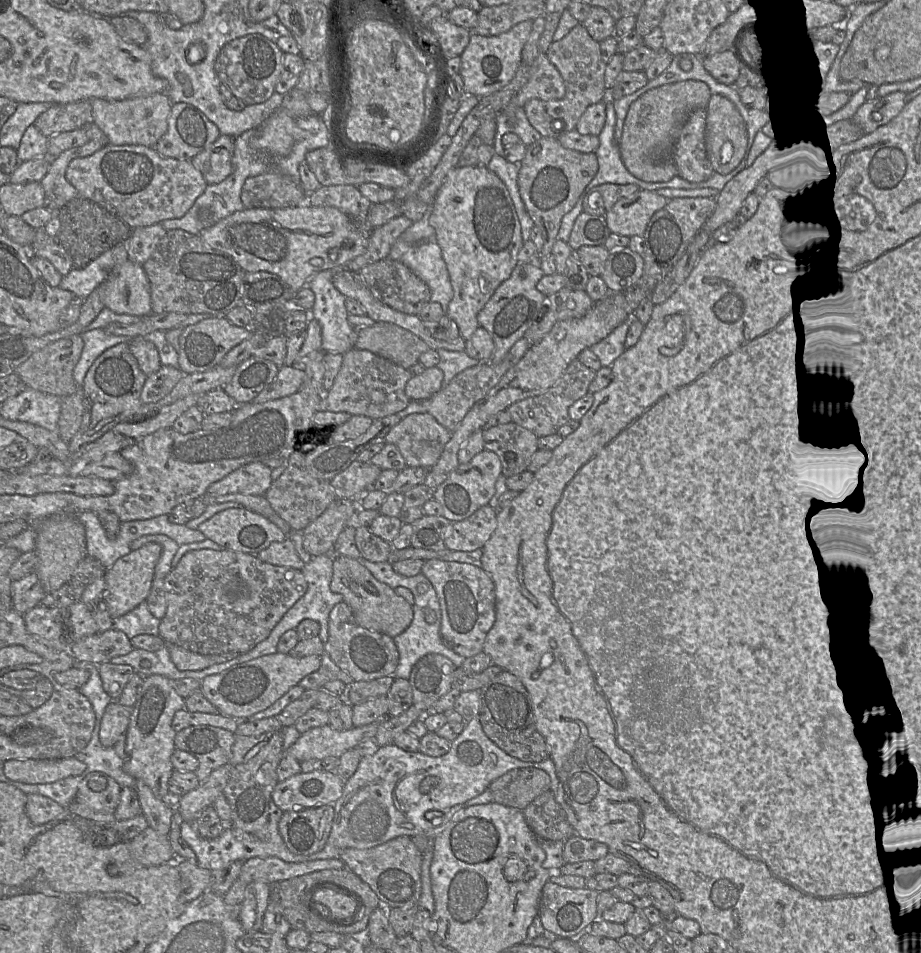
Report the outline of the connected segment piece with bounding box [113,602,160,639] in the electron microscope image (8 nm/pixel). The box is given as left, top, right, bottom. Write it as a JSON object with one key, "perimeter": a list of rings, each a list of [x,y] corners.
{"perimeter":[[[146,602],[140,603],[130,612],[114,618],[113,627],[123,631],[130,639],[140,634],[159,634],[160,619],[149,611]]]}

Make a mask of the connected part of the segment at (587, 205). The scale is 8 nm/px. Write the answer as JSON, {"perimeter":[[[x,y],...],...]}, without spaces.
{"perimeter":[[[607,183],[596,186],[584,199],[583,211],[604,217],[618,200],[629,197],[640,190],[639,186],[634,184]]]}

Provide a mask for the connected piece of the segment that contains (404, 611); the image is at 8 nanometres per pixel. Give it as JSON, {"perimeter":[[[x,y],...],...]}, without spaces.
{"perimeter":[[[343,555],[334,556],[330,587],[334,593],[344,597],[344,602],[352,610],[355,620],[366,629],[394,638],[403,633],[412,623],[413,606],[393,588],[377,580],[359,560]]]}

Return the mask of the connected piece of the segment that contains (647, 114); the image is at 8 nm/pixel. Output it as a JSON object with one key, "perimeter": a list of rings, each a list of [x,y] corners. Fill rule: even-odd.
{"perimeter":[[[685,80],[652,88],[635,100],[628,109],[619,140],[621,159],[627,170],[645,182],[667,182],[678,176],[672,160],[674,140],[691,112],[706,110],[711,95],[706,83]]]}

